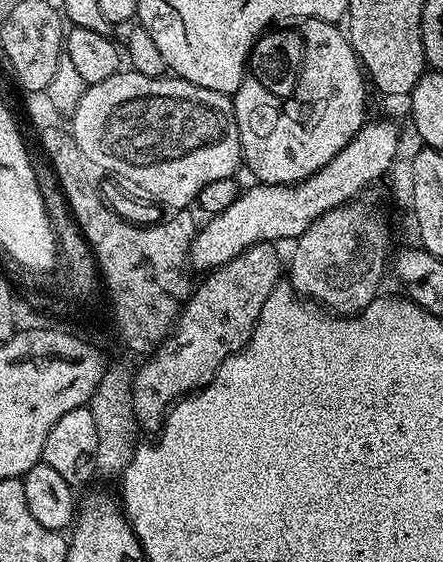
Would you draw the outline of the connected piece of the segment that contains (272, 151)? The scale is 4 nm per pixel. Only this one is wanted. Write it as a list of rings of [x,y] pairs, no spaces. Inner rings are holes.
[[[306,18],[300,23],[299,33],[304,46],[304,58],[301,61],[296,93],[309,94],[305,98],[309,110],[303,103],[295,102],[296,100],[282,101],[280,97],[269,92],[259,79],[252,76],[246,76],[243,84],[239,84],[239,88],[231,96],[239,128],[244,169],[246,171],[249,169],[257,177],[254,179],[266,186],[291,186],[294,182],[302,182],[307,176],[319,172],[323,164],[330,162],[367,121],[365,115],[367,78],[353,45],[349,43],[346,31],[340,25],[331,22]]]

